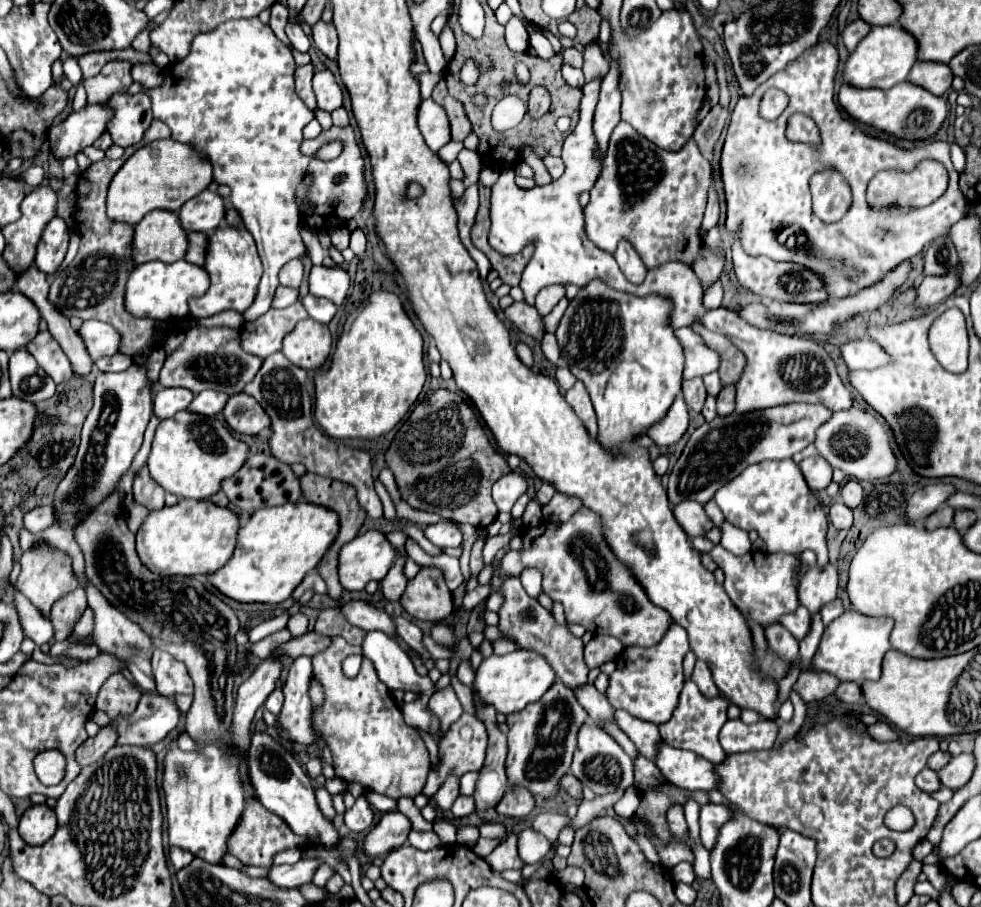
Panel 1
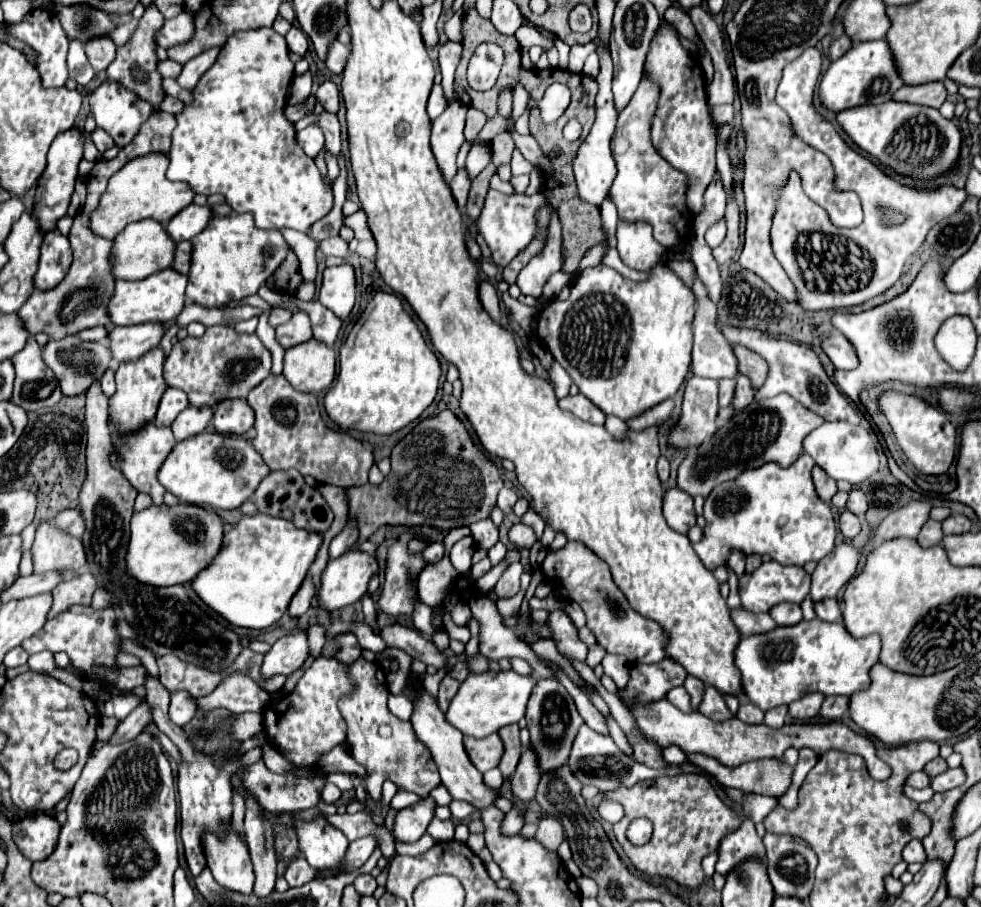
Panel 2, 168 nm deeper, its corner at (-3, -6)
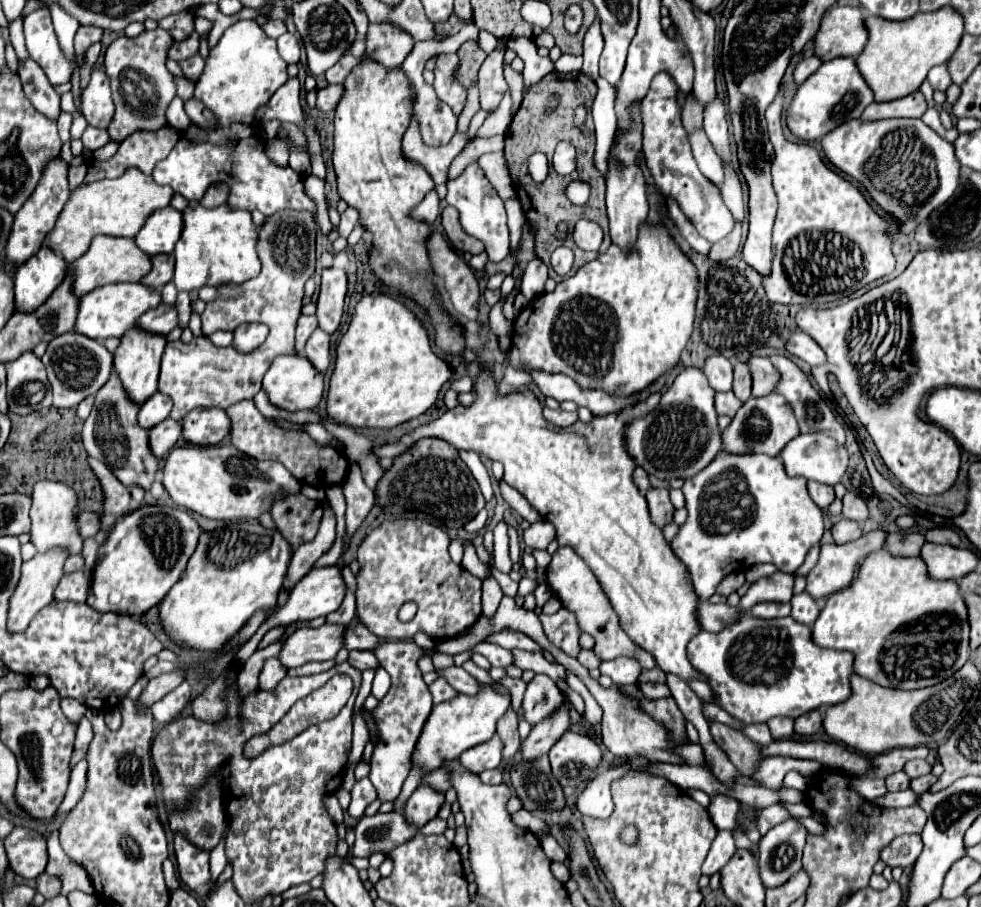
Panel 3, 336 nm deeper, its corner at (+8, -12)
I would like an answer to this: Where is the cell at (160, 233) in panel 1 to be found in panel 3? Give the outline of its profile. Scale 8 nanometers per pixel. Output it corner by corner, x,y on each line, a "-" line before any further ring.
96,236
86,254
82,254
76,262
68,266
66,276
72,276
72,294
80,296
96,286
104,286
108,282
140,282
142,276
152,268
150,256
140,252
132,238
112,238
112,236

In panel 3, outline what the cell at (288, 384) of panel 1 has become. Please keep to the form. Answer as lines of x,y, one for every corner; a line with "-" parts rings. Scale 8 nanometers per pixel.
252,400
238,402
226,410
230,418
230,442
240,452
256,458
256,460
276,460
282,462
292,476
296,476
302,484
310,484
316,488
328,488
344,480
348,470
348,460
342,452
332,448
318,446
306,432
300,430
284,430
276,426
272,420
266,420
254,406

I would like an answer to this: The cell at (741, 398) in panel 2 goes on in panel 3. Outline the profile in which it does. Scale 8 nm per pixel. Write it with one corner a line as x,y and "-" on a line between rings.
738,362
734,366
734,388
732,388
732,392
736,394
736,398
746,402
750,398
750,390
752,390
750,368
744,362

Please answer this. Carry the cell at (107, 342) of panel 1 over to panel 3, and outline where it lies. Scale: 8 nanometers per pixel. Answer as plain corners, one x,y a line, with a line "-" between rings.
162,302
158,308
142,314
142,318
138,318
138,326
148,332
168,334
172,328
178,326
178,312
174,306
168,306

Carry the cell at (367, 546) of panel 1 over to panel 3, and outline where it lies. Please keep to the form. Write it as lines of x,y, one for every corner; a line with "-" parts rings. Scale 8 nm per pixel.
330,566
330,568
312,568
290,592
288,600
284,606
280,606
262,626
260,630
252,636
252,638
235,654
233,661
239,665
243,665
245,661
257,650
259,642
264,638
264,634
276,626
288,626
294,622
310,622
314,618
320,616
328,616
330,612
338,610
342,598
344,598
344,580
340,574
340,568

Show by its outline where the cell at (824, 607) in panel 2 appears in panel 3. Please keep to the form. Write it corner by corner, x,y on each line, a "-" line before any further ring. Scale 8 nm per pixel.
802,592
802,594
794,594
792,600
792,612
790,616
800,622
800,624
806,624
806,626
812,626
812,622
816,622
818,614
820,614
820,608
818,608
818,602
808,594
808,592

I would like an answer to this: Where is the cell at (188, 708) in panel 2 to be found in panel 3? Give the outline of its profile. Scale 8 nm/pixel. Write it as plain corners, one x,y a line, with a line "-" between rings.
182,682
176,690
168,692
164,698
160,698
152,710
154,710
154,718
160,722
160,724
166,724
170,720
174,720
176,716
182,714
182,710
186,708
186,704
190,702
192,698
192,686
190,682

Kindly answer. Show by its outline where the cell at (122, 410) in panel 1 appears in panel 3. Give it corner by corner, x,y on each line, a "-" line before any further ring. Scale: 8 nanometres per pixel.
132,326
128,334
124,334
122,344
114,354
114,370
118,372
124,388
128,390
128,396
136,400
136,404
142,404
158,390
158,372
160,372
160,358
162,358
164,346
166,346
166,336

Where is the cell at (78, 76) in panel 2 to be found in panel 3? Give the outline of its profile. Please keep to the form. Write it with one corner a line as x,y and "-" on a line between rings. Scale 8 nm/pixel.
52,4
50,6
50,12
52,12
52,20
54,20
54,30
58,34
58,40
60,40
60,46
64,48
64,53
69,60
73,60
75,57
74,46
72,46
72,38
78,30
78,22
76,18
72,18
60,4

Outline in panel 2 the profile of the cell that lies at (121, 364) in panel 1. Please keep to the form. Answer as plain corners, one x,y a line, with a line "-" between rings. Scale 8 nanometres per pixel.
107,368
107,372
103,374
101,378
101,388
107,396
111,396
115,392
115,370
113,368

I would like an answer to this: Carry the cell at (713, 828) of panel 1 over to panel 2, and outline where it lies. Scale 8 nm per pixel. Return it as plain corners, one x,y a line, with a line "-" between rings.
743,820
737,830
721,838
717,854
719,858
715,864
715,872
727,874
735,864
739,864
739,860
745,860
745,856
765,856
765,848
755,832
753,822

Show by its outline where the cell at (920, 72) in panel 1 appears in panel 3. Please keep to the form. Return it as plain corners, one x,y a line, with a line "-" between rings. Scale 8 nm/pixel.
912,92
898,100
890,100
882,104
872,102
862,112
862,120
872,122
872,120
886,120
886,118
922,118
926,108
928,106
926,106
922,92

